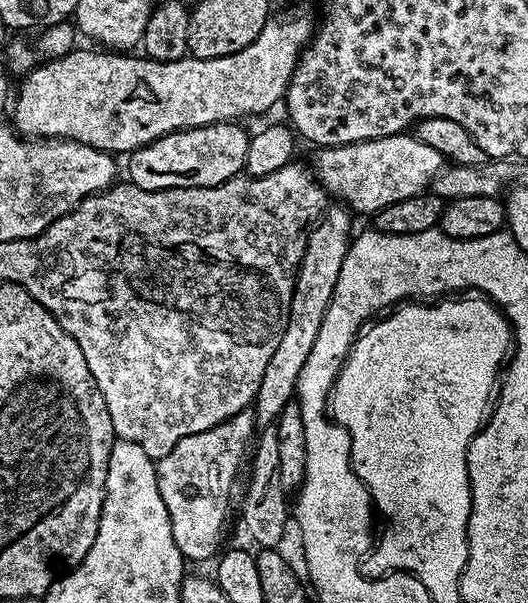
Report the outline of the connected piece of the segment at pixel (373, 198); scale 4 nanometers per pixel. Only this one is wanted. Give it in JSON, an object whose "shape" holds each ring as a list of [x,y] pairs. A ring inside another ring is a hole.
{"shape":[[[409,132],[321,148],[316,153],[311,170],[326,195],[333,197],[334,194],[337,197],[334,199],[340,200],[357,216],[372,216],[387,208],[387,204],[426,193],[432,187],[434,176],[447,162],[443,155]]]}

